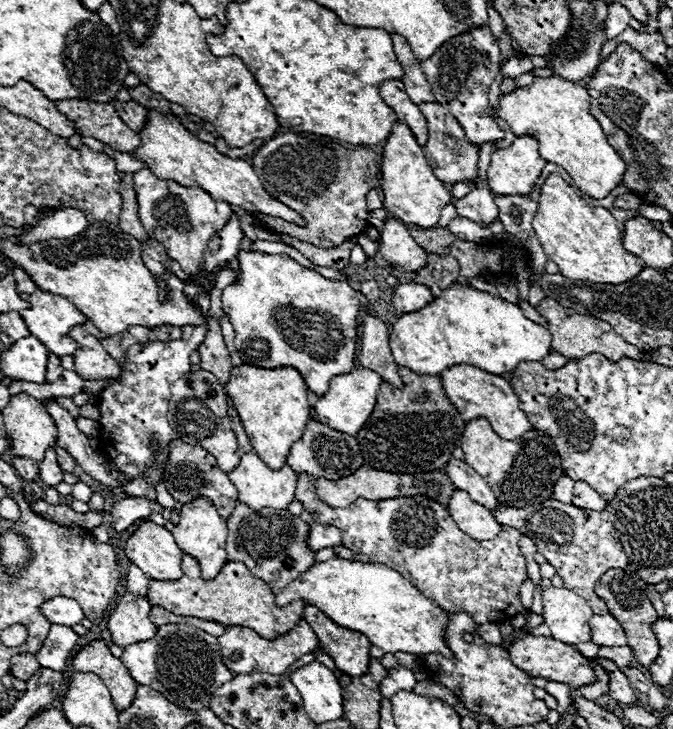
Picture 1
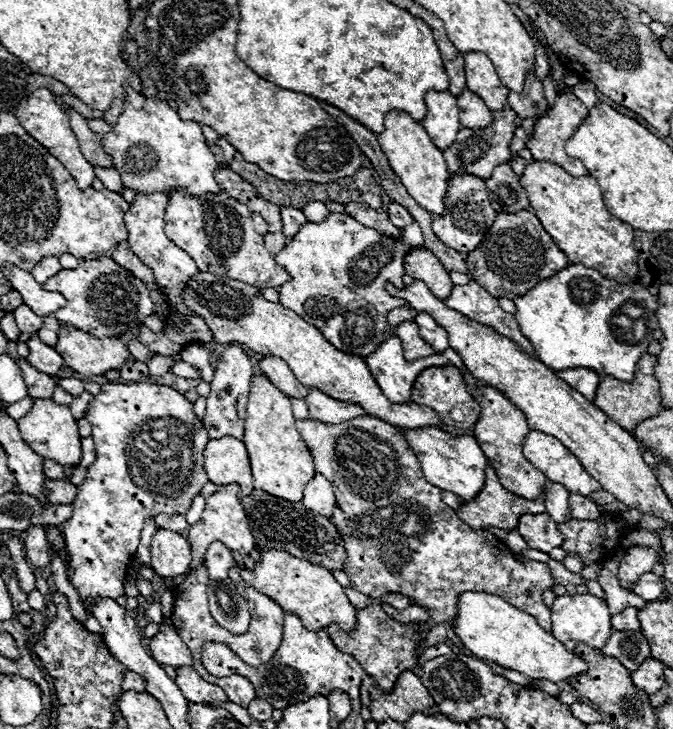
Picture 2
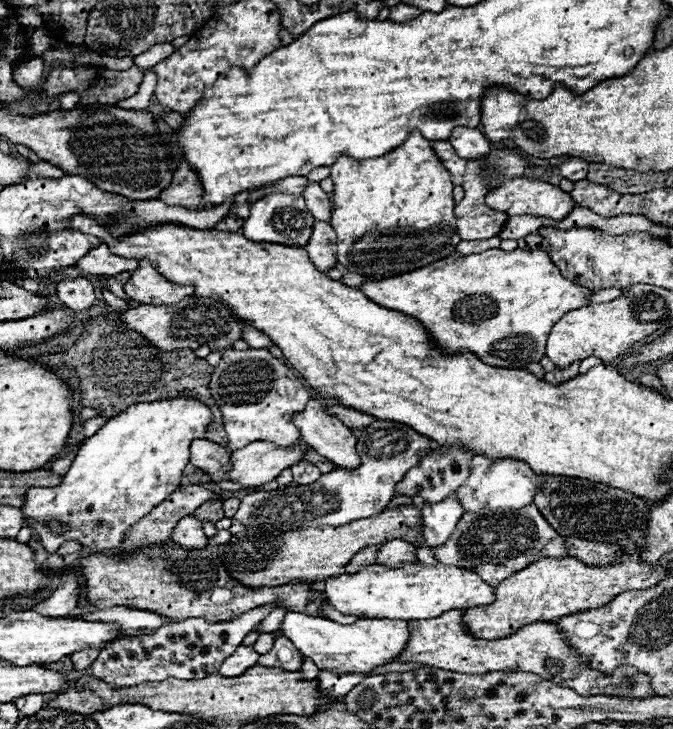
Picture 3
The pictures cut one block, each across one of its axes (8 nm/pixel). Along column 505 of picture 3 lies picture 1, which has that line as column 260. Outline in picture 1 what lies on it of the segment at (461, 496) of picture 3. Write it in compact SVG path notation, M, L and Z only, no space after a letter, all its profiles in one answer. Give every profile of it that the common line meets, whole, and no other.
M248 452L242 456L240 464L236 470L232 470L228 474L228 478L232 480L232 484L238 488L238 500L248 504L254 510L260 508L274 508L274 510L282 510L286 508L292 500L294 500L294 492L296 492L296 472L290 466L284 466L280 470L270 470L254 452Z

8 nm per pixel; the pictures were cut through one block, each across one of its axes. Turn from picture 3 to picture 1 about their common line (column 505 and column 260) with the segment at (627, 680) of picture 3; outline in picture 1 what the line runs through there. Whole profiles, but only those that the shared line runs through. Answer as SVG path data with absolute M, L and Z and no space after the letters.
M300 620L290 632L286 632L284 636L278 636L274 640L264 640L250 628L228 626L224 636L218 636L218 644L220 644L224 664L228 664L228 668L232 668L232 672L236 672L236 674L250 674L254 670L268 672L268 674L284 674L288 670L288 666L294 664L300 656L310 654L312 650L318 648L318 638L316 638L314 630L306 624L306 620Z

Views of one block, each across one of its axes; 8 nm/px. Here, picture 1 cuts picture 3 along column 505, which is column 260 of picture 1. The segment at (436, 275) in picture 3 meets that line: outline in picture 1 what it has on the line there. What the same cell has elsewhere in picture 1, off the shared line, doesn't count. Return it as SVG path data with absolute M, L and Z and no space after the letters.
M258 250L238 252L240 272L234 284L222 290L222 310L234 326L234 344L242 362L258 368L296 368L308 390L324 396L328 384L334 376L346 374L354 366L354 352L358 342L356 316L360 310L360 302L356 298L356 290L346 282L332 282L320 276L314 270L300 266L294 258L286 254L264 254Z

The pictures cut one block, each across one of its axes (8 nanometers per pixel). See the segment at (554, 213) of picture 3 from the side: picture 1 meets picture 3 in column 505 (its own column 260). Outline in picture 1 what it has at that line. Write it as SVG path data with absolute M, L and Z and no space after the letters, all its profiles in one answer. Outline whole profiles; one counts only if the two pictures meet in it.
M148 112L148 120L140 132L140 140L142 140L142 146L136 148L136 152L132 152L132 156L136 160L142 160L156 176L160 176L164 180L166 178L174 180L182 186L200 186L214 200L222 200L232 206L240 206L244 210L268 214L268 216L282 218L282 220L294 222L294 224L304 224L304 220L298 212L294 212L288 206L284 206L282 202L274 200L264 190L258 174L254 172L254 168L248 162L244 162L240 158L228 158L228 156L220 154L212 144L200 142L190 130L186 130L178 122L178 118L174 114Z

